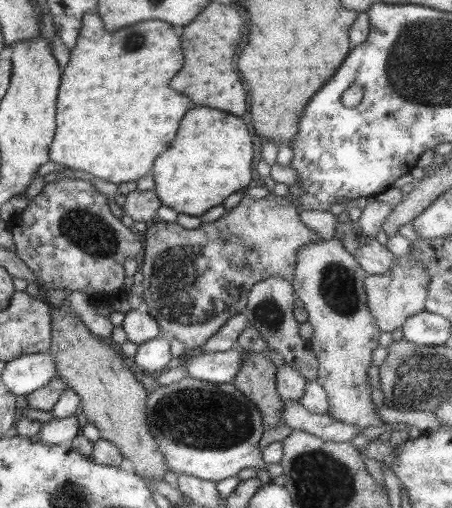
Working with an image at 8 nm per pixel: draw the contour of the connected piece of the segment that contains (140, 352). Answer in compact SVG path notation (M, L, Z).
M158 334L138 346L133 358L134 368L140 372L152 374L164 368L171 358L169 342L165 342Z

